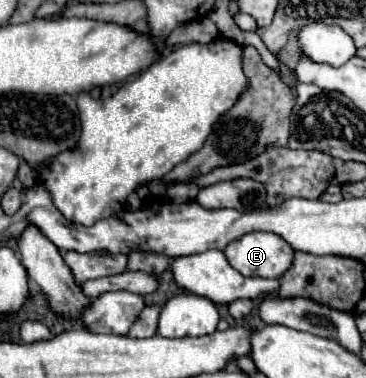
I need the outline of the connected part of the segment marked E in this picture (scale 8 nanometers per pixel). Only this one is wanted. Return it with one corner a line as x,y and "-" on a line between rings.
247,233
231,241
223,253
241,275
265,279
279,279
293,259
293,247
275,233

